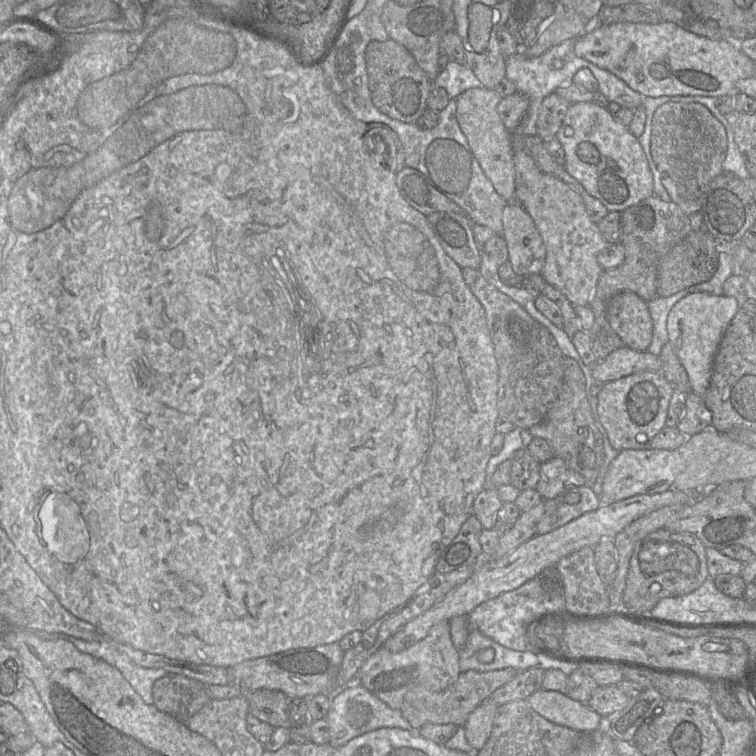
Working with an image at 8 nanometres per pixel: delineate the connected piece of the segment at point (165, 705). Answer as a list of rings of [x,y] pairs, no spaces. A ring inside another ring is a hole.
[[[180,674],[156,680],[152,692],[156,708],[183,723],[212,700],[205,684]]]

